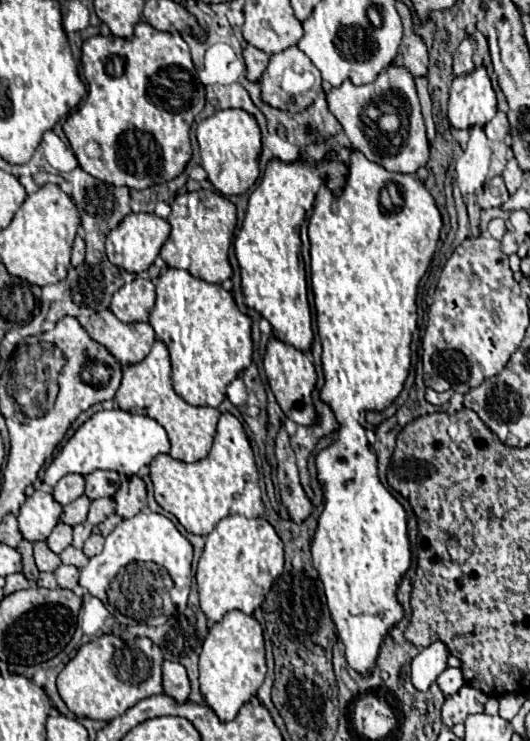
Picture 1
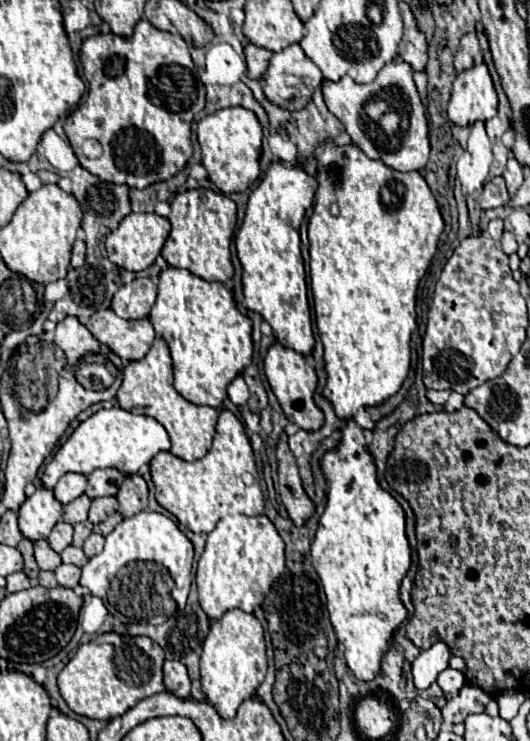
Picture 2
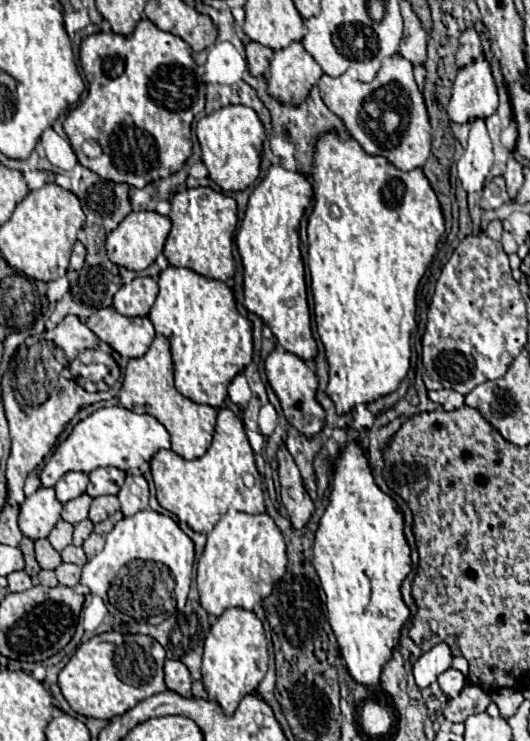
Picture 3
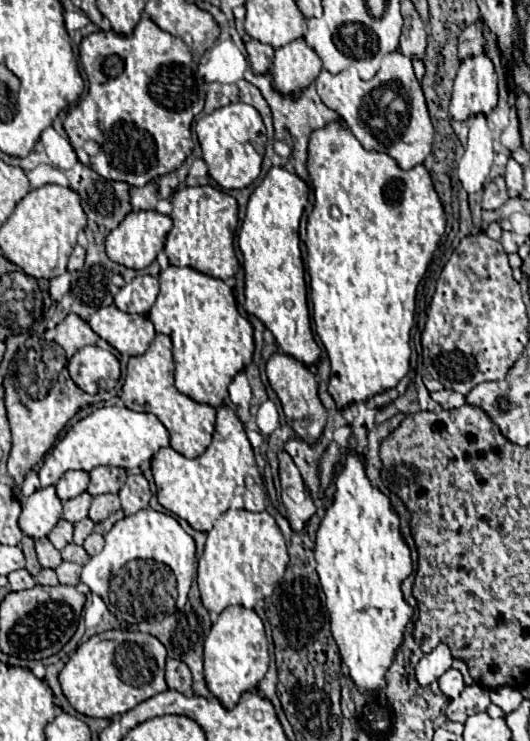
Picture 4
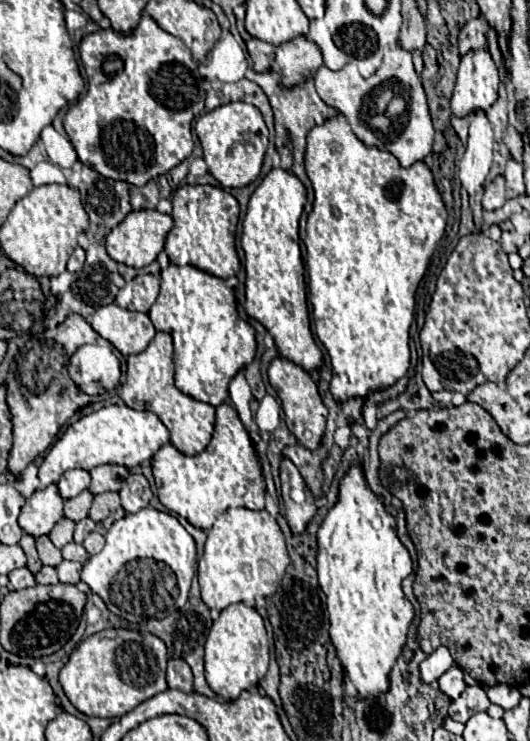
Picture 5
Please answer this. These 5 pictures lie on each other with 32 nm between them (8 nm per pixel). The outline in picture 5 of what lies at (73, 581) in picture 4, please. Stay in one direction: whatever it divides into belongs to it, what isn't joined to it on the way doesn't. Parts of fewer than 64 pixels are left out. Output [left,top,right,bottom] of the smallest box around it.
[56,560,82,584]

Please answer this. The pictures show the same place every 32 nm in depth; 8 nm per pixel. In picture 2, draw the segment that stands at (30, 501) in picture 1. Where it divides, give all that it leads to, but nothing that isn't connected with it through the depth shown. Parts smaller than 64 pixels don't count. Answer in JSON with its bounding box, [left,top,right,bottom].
[18,488,62,542]

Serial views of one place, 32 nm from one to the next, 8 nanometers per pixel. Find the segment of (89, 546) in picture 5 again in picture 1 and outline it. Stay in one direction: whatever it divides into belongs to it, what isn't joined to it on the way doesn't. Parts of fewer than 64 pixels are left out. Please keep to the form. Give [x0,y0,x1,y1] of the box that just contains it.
[82,534,104,558]

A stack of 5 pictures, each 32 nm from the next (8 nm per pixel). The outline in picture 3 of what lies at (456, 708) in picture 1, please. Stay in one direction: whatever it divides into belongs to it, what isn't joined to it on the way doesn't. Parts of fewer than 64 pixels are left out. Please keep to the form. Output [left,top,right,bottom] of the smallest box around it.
[444,684,490,722]

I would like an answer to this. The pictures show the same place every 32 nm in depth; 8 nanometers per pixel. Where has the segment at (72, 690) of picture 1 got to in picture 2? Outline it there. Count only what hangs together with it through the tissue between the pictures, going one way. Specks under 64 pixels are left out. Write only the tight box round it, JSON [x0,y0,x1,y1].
[58,632,164,720]

